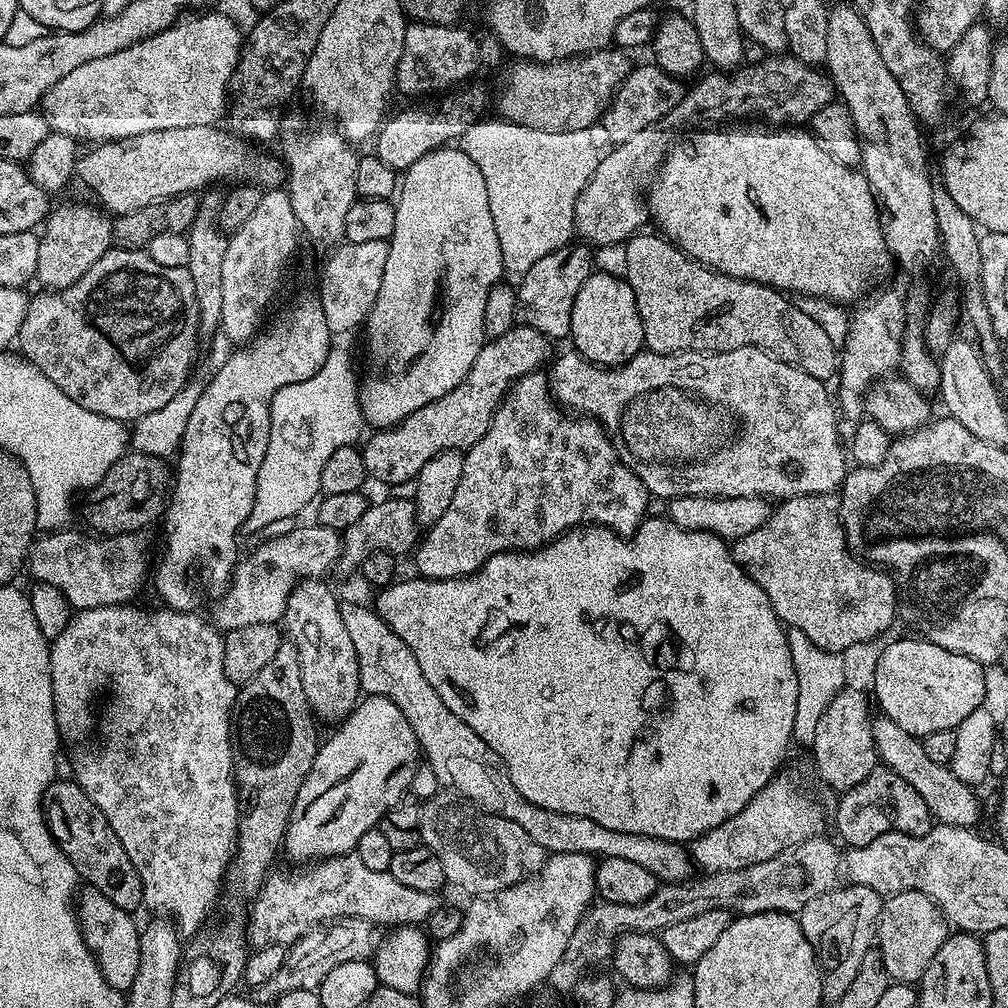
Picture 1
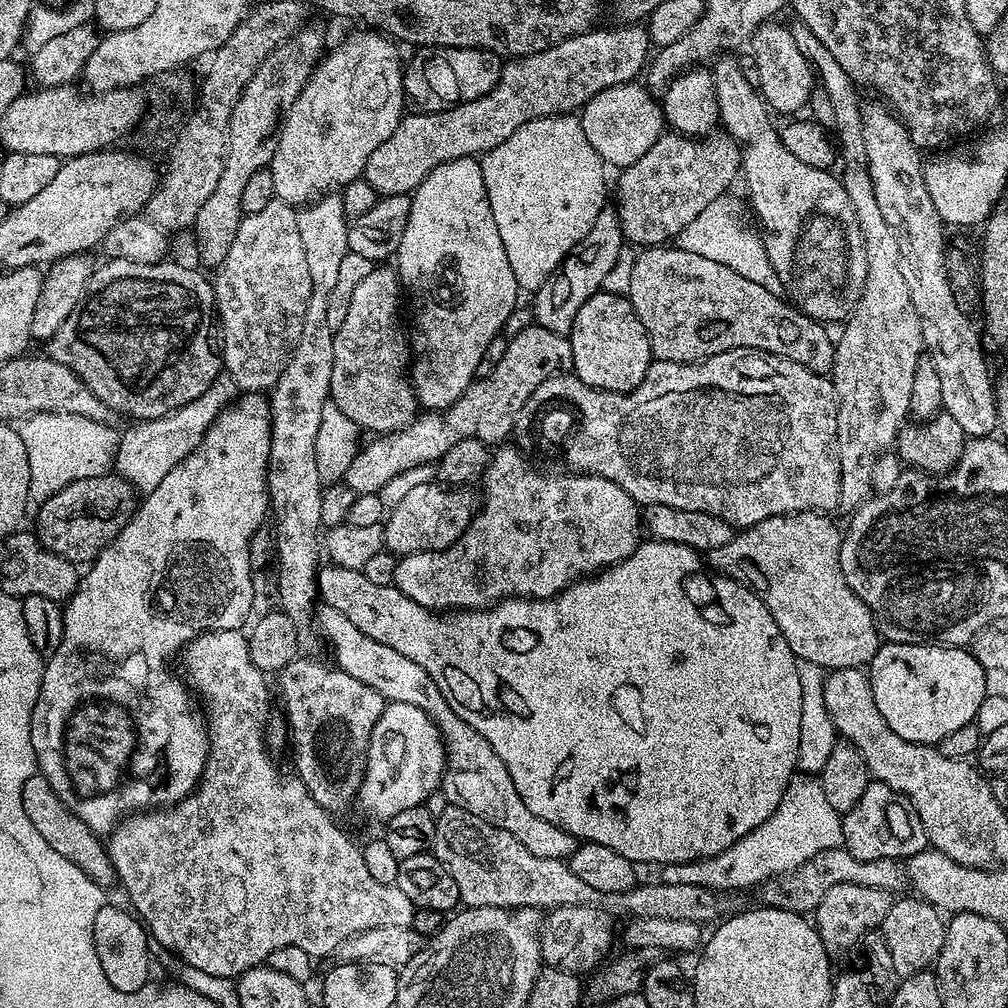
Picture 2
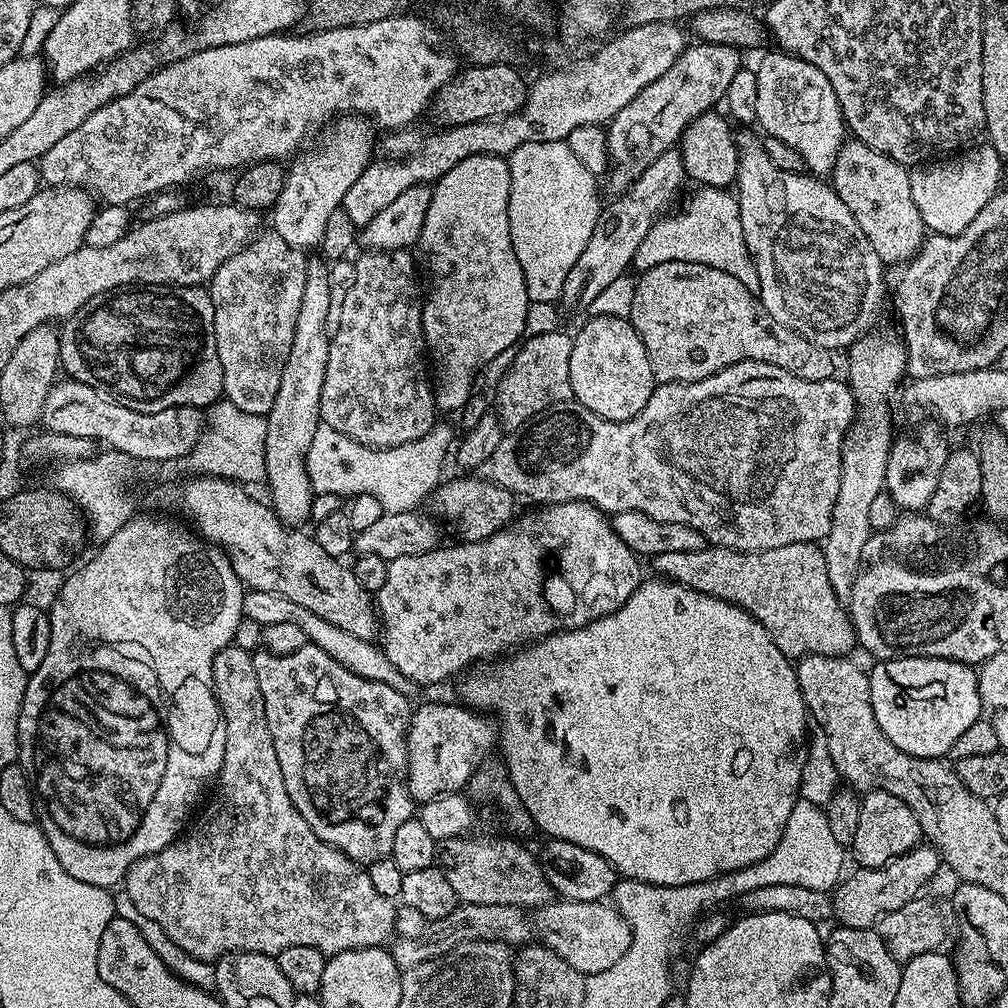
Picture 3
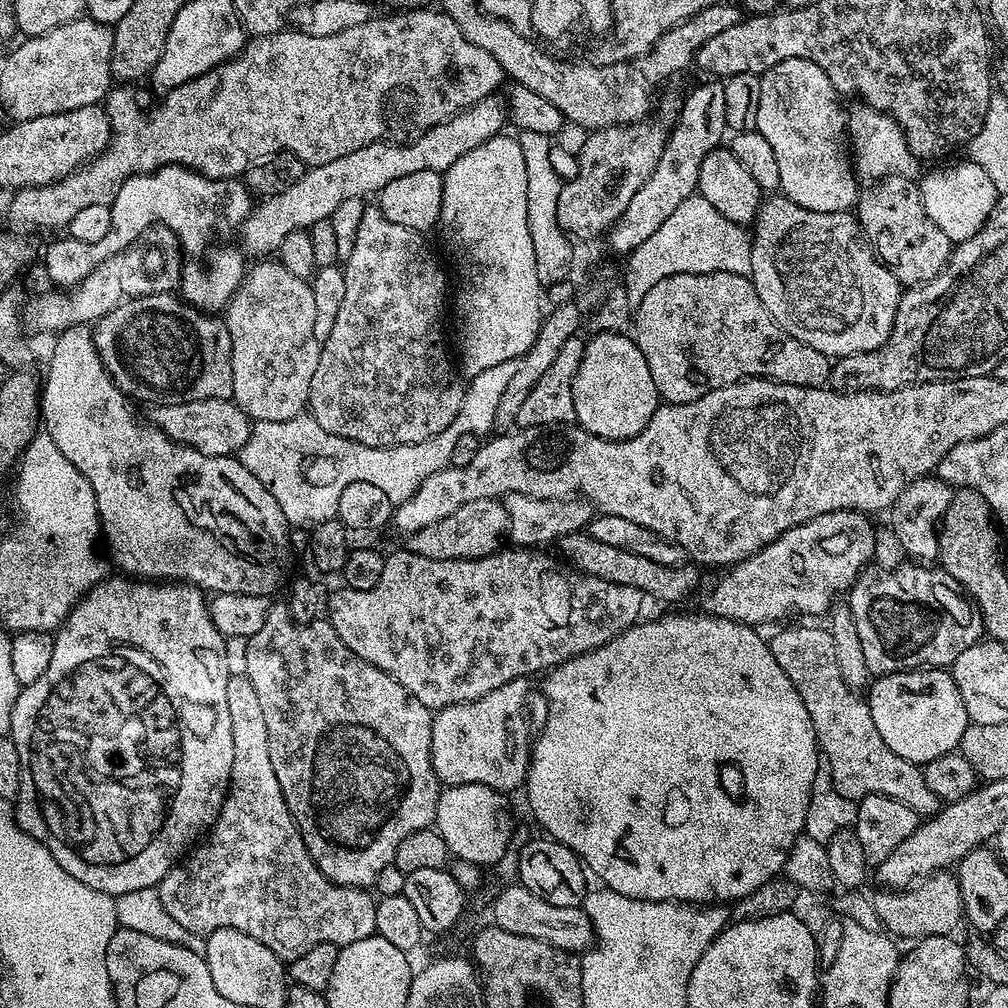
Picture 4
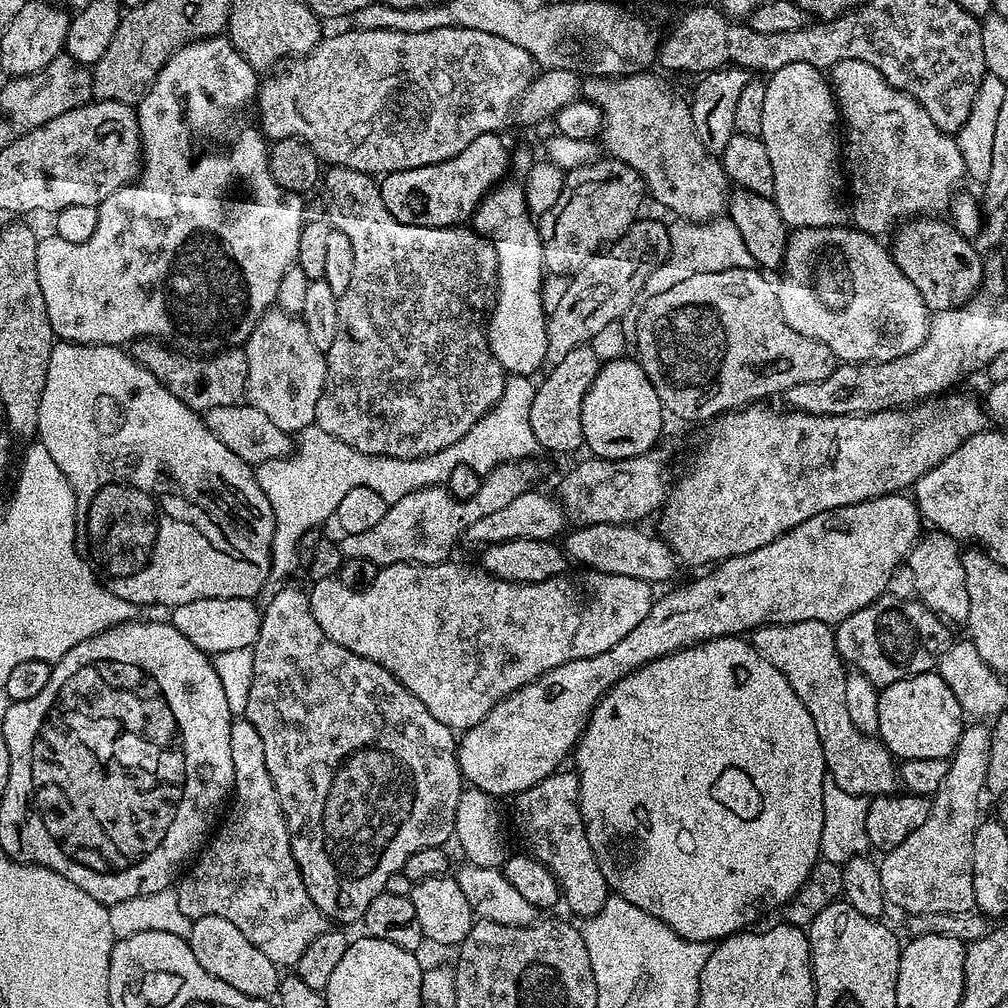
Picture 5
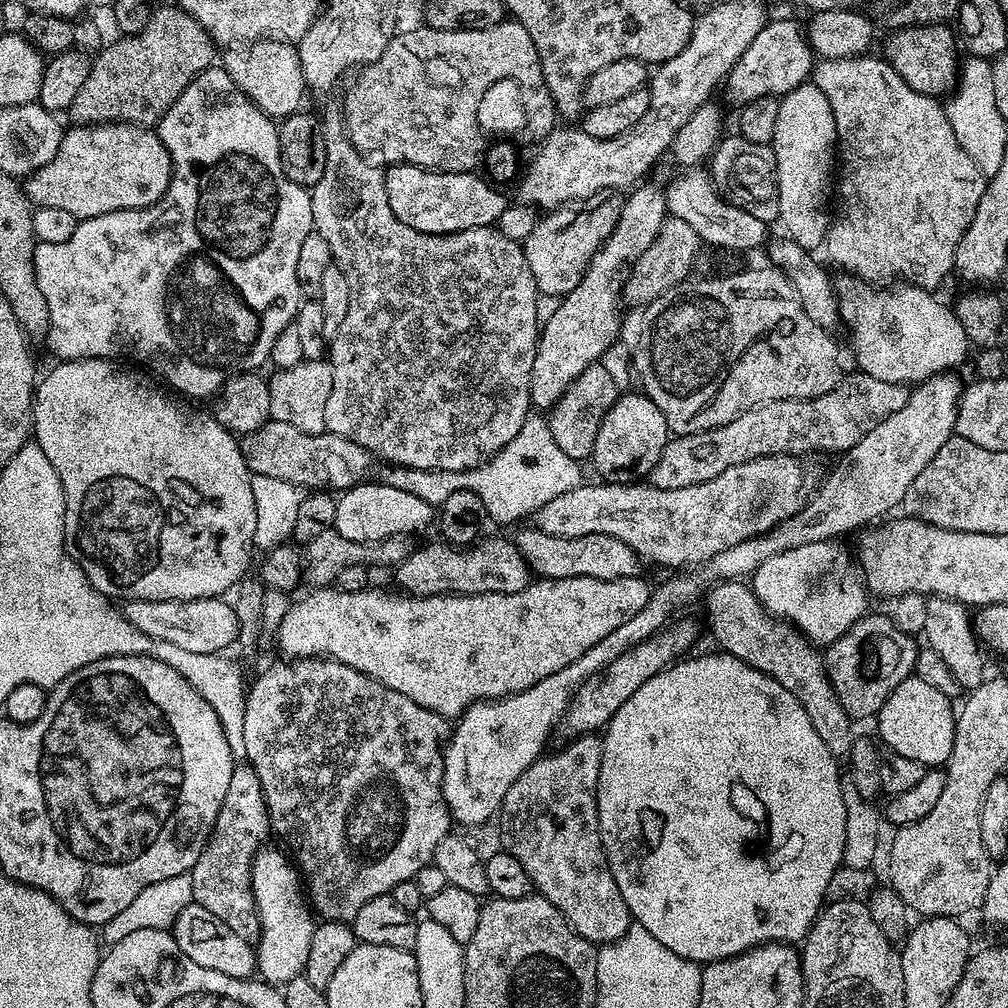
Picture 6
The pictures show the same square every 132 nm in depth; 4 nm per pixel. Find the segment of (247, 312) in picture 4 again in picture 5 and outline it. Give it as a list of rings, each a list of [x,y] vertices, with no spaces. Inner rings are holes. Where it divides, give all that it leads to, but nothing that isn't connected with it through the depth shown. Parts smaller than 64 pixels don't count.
[[[283,310],[265,312],[258,326],[242,346],[246,354],[247,403],[253,404],[278,430],[299,434],[304,428],[315,425],[318,398],[322,398],[324,383],[328,377],[328,361],[325,353],[310,342],[310,334],[303,319]]]

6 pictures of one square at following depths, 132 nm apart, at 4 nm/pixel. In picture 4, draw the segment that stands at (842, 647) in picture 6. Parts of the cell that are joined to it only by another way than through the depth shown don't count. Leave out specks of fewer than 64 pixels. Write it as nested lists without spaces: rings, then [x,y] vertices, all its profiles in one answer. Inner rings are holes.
[[[905,562],[893,572],[865,570],[852,585],[846,603],[854,614],[866,666],[873,677],[922,667],[947,669],[962,650],[985,635],[984,618],[971,599],[953,587],[939,567],[932,567],[936,566]]]

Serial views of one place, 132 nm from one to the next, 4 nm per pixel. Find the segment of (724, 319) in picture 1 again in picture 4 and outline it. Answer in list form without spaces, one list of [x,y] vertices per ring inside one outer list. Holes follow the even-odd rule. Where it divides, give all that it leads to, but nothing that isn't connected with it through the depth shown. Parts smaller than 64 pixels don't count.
[[[718,272],[684,273],[664,278],[647,291],[642,304],[634,309],[634,328],[635,324],[634,339],[638,350],[642,350],[646,366],[650,366],[650,375],[654,377],[661,401],[669,404],[694,402],[715,388],[749,378],[822,388],[832,375],[830,357],[814,350],[814,346],[806,346],[780,327],[766,306],[762,306],[762,298],[758,298],[756,287],[747,276]]]

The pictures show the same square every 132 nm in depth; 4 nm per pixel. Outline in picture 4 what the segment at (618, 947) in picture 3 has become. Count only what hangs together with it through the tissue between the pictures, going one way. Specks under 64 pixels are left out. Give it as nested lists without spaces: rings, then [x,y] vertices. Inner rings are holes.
[[[516,882],[513,888],[504,888],[496,896],[492,904],[492,916],[495,927],[510,930],[510,934],[522,934],[526,938],[538,938],[538,942],[550,942],[550,946],[558,946],[573,954],[583,953],[593,947],[594,933],[592,920],[584,913],[583,907],[554,906],[538,894],[530,894],[524,885]]]

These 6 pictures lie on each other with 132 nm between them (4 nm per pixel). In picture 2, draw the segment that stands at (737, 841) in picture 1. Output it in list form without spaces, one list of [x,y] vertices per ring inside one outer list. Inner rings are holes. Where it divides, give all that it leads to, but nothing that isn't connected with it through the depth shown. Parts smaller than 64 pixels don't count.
[[[797,774],[786,786],[778,810],[762,822],[750,834],[738,838],[734,846],[726,846],[713,856],[701,860],[691,860],[685,864],[663,865],[663,883],[697,884],[703,888],[717,890],[744,890],[764,885],[768,880],[796,871],[804,863],[810,862],[816,854],[839,848],[844,842],[844,821],[842,814],[830,806],[822,791],[819,779],[815,776]]]

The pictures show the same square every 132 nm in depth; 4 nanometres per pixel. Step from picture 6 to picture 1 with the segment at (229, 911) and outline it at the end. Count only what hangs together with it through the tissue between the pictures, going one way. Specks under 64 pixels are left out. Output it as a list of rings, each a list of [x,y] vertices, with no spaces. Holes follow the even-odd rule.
[[[135,603],[115,604],[101,608],[81,608],[73,615],[72,621],[58,634],[58,638],[50,641],[50,678],[52,679],[52,697],[56,703],[56,726],[65,737],[84,736],[92,728],[92,703],[96,695],[107,684],[112,684],[112,696],[116,699],[116,732],[108,732],[100,740],[97,748],[84,748],[72,760],[74,779],[84,793],[106,814],[106,822],[118,834],[118,842],[126,846],[126,854],[130,854],[130,862],[138,870],[142,878],[143,907],[149,908],[152,914],[163,914],[176,925],[181,937],[192,938],[201,931],[200,928],[208,920],[212,907],[216,904],[216,895],[225,883],[230,865],[236,851],[236,832],[240,828],[242,815],[242,797],[238,791],[236,765],[234,763],[234,741],[232,739],[232,714],[236,706],[238,685],[229,678],[223,668],[224,639],[221,629],[215,623],[203,620],[203,615],[196,612],[175,612],[173,608],[159,606],[153,612],[144,608],[135,608]],[[354,854],[332,856],[329,860],[297,868],[300,868],[297,872],[273,871],[251,901],[252,913],[246,916],[246,936],[256,948],[267,944],[291,946],[317,926],[346,916],[366,918],[377,926],[420,926],[438,907],[437,893],[402,886],[389,872],[369,870],[362,858]]]

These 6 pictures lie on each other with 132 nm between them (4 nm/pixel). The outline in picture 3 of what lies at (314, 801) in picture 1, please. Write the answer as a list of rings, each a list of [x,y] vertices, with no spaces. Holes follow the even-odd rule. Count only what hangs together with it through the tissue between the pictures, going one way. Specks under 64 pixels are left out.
[[[455,703],[456,704],[424,704],[421,708],[417,707],[412,713],[412,721],[408,723],[408,789],[412,792],[413,801],[425,802],[427,800],[434,800],[438,799],[440,796],[445,796],[448,793],[459,793],[461,790],[467,789],[468,781],[472,779],[474,773],[477,771],[478,765],[476,765],[476,763],[478,763],[491,748],[495,749],[497,747],[497,725],[493,723],[485,713],[479,710],[473,710],[463,703]]]

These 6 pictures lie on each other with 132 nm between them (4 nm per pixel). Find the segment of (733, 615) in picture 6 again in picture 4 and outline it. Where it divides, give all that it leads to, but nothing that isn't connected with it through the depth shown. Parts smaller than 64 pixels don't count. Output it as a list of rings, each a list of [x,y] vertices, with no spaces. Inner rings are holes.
[[[827,627],[784,628],[770,636],[768,648],[774,654],[774,662],[786,670],[786,678],[794,682],[802,702],[806,702],[806,714],[810,714],[810,722],[814,722],[816,743],[820,746],[823,759],[830,762],[834,790],[838,790],[842,798],[858,802],[864,796],[889,796],[902,802],[902,806],[910,806],[910,810],[922,818],[931,818],[941,811],[942,801],[926,786],[923,771],[906,758],[898,758],[898,754],[882,742],[882,734],[878,734],[878,726],[874,726],[874,718],[870,718],[867,699],[843,681],[842,670],[838,670],[838,662],[834,658],[834,638]]]

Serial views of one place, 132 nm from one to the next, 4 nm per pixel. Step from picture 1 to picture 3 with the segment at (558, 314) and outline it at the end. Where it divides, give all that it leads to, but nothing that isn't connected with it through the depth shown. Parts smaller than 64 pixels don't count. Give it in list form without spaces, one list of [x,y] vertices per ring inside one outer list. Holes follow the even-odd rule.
[[[675,147],[668,148],[621,194],[609,199],[601,207],[598,226],[594,226],[594,234],[590,234],[590,242],[586,242],[586,250],[574,262],[566,286],[562,290],[560,300],[572,308],[587,309],[598,294],[602,294],[605,286],[610,286],[614,278],[625,275],[633,267],[635,251],[643,238],[649,233],[657,220],[665,213],[664,207],[676,196],[676,191],[686,184],[684,163]]]

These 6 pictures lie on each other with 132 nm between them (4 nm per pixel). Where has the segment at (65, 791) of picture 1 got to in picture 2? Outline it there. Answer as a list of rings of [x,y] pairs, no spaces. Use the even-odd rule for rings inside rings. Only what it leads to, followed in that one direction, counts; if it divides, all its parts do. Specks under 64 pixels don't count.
[[[37,774],[26,778],[22,786],[22,808],[26,810],[26,818],[30,818],[34,830],[38,830],[38,834],[42,834],[42,838],[46,838],[46,842],[50,842],[54,850],[58,850],[58,854],[74,862],[96,884],[109,886],[108,884],[117,883],[116,867],[108,857],[105,841],[97,833],[92,832],[90,826],[82,822],[82,818],[78,818],[72,812],[44,775]]]

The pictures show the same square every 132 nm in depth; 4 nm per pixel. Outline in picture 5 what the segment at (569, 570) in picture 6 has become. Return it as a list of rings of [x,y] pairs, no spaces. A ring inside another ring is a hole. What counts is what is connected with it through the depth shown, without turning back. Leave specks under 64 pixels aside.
[[[585,524],[576,526],[573,527],[572,533],[569,531],[563,537],[562,547],[565,554],[568,555],[569,561],[576,563],[577,560],[578,563],[593,568],[591,570],[593,573],[606,576],[629,576],[630,578],[644,580],[653,586],[659,586],[663,580],[668,580],[675,574],[676,567],[678,567],[676,553],[668,545],[667,539],[661,538],[659,535],[657,535],[658,537],[651,536],[650,533],[643,532],[640,528],[643,527],[630,524]]]

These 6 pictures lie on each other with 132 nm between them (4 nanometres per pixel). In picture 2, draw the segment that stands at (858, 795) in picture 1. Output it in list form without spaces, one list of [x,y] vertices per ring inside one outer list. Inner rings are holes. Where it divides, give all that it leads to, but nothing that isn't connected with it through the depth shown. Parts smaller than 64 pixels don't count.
[[[872,780],[868,783],[866,790],[862,790],[862,798],[858,798],[858,806],[843,813],[842,819],[843,847],[854,858],[862,860],[886,858],[903,861],[929,847],[922,822],[907,796],[898,794],[898,790],[886,786],[881,780]]]

